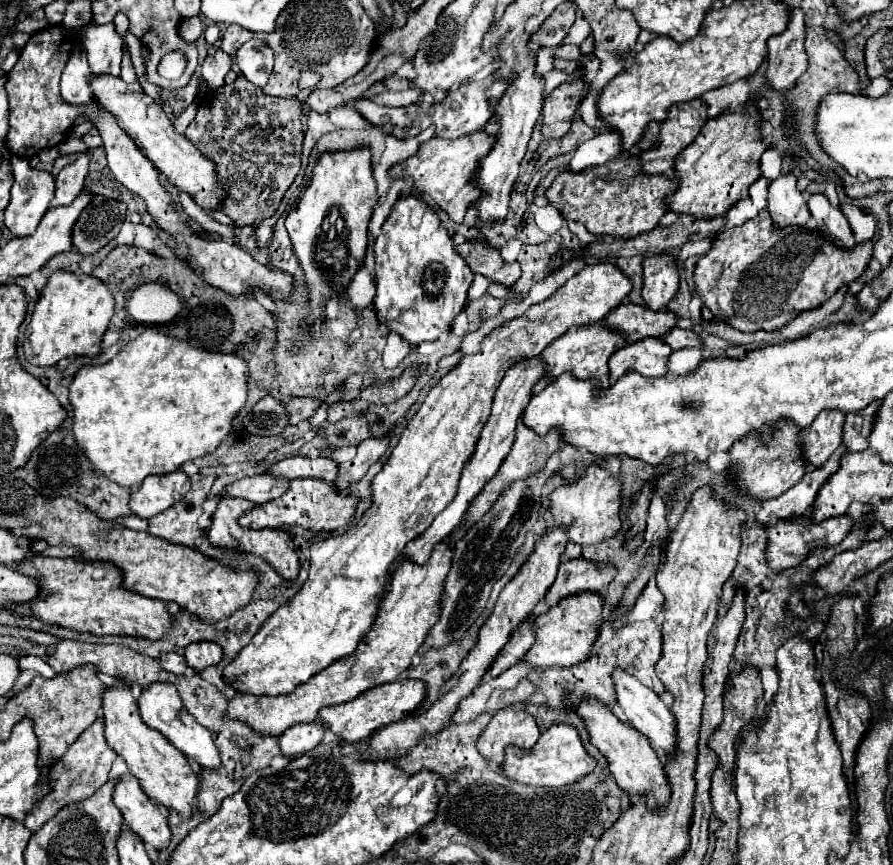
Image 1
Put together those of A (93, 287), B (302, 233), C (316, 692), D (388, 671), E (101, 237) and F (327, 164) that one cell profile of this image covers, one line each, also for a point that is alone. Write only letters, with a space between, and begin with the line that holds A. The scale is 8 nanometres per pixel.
A
B F
C D
E

